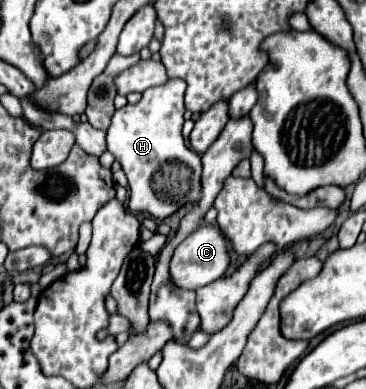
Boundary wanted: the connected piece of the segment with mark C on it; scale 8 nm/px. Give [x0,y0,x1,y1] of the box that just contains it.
[169,225,229,289]

